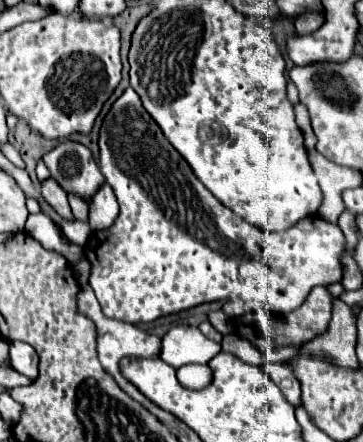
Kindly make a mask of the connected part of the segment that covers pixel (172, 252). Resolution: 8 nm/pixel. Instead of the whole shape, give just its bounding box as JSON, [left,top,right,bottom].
[84,88,346,324]

